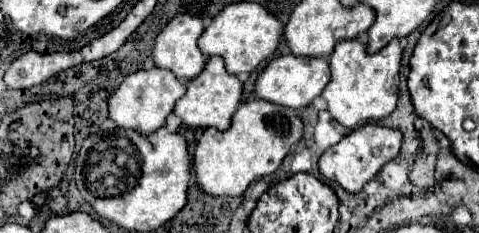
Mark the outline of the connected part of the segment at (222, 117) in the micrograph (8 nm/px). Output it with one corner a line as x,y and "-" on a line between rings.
209,58
203,72
199,76
195,76
193,80
189,80
187,92
181,100
177,100
173,114
177,114
183,120
183,124
191,126
191,128
213,126
213,128
225,130
225,128
229,128
229,120
231,120
233,112
237,110
237,104
241,100
241,90
243,90
243,84
239,82
237,76
233,76
225,70
223,60

